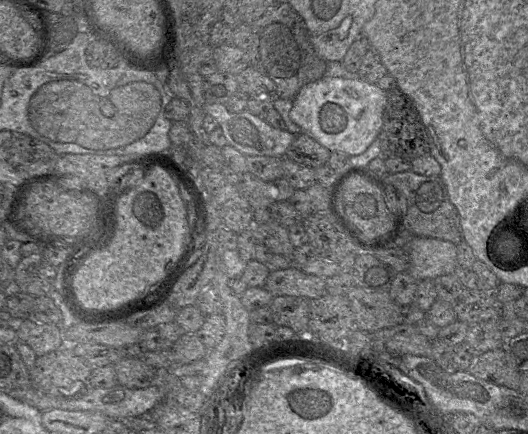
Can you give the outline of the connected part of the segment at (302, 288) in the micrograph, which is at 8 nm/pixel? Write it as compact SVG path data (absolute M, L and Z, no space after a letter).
M298 266L270 271L264 288L275 296L314 300L327 293L325 279L306 273Z

